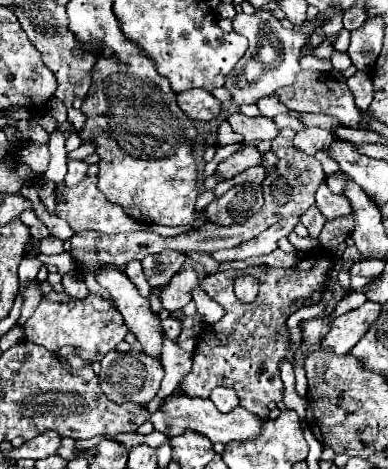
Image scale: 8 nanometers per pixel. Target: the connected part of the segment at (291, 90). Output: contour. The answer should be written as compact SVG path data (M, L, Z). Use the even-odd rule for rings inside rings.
M301 71L297 75L297 81L293 85L289 85L289 87L279 89L277 95L281 97L281 101L283 101L283 105L287 109L305 111L305 113L331 115L331 117L337 117L341 121L341 125L351 127L351 129L359 129L361 113L359 113L359 107L355 105L353 93L347 89L347 85L341 85L339 81L335 81L329 73L309 73L309 71Z

